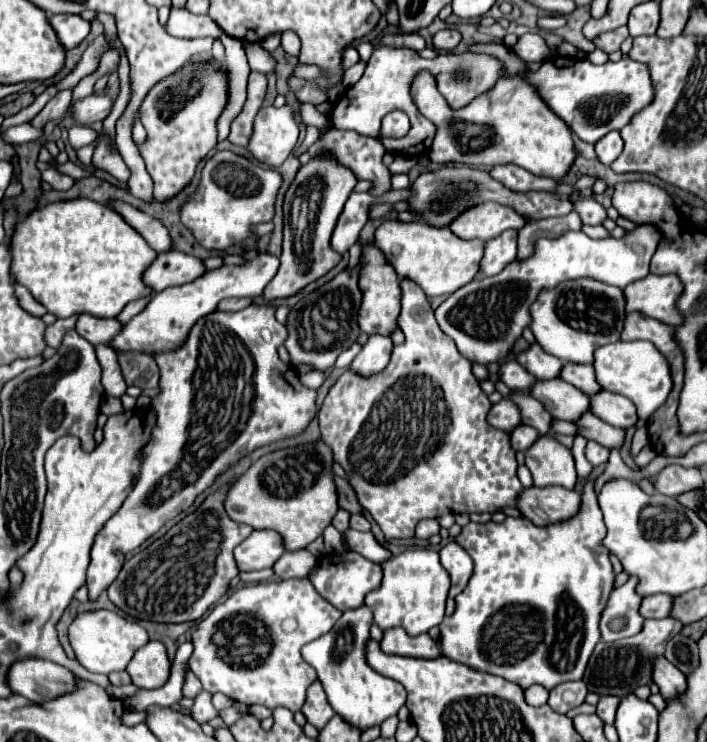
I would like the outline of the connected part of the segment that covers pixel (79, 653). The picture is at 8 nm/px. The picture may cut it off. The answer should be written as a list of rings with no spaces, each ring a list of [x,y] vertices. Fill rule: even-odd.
[[[93,610],[93,612],[85,612],[73,620],[73,624],[69,628],[69,640],[75,650],[77,662],[81,666],[85,666],[89,672],[107,676],[111,672],[125,670],[129,660],[133,658],[133,654],[149,642],[149,636],[147,636],[145,628],[141,628],[135,622],[125,620],[123,616],[119,616],[111,610]]]

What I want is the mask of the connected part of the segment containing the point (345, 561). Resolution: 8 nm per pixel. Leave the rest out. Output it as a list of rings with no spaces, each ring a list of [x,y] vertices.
[[[347,552],[343,556],[334,555],[321,558],[319,564],[317,564],[317,568],[311,572],[309,580],[315,586],[315,590],[327,602],[331,602],[335,608],[339,608],[341,612],[345,612],[349,608],[359,608],[363,604],[365,594],[371,592],[371,590],[375,590],[375,586],[379,586],[381,568],[375,562],[363,560],[363,556],[359,556],[357,552]]]

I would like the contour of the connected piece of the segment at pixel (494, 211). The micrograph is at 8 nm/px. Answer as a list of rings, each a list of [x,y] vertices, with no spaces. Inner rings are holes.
[[[483,202],[461,212],[449,224],[449,230],[463,240],[479,238],[487,242],[499,236],[503,230],[509,230],[509,228],[519,230],[523,226],[525,226],[523,216],[517,214],[513,208],[495,204],[495,202]]]

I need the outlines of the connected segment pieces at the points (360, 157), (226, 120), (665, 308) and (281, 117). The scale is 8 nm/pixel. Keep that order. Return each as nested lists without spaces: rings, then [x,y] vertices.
[[[333,128],[329,134],[323,136],[323,140],[315,142],[309,148],[309,154],[319,154],[319,152],[335,152],[337,160],[351,168],[359,180],[371,180],[375,188],[371,194],[381,196],[389,192],[389,180],[391,174],[387,172],[385,164],[381,162],[385,148],[379,144],[379,140],[361,136],[351,130],[337,130]]]
[[[223,34],[219,38],[225,46],[225,74],[227,74],[227,106],[223,108],[221,116],[217,118],[217,140],[225,140],[229,134],[229,124],[233,122],[233,118],[241,112],[243,102],[247,98],[247,76],[251,72],[249,64],[247,64],[247,56],[243,52],[243,46],[239,40]]]
[[[649,274],[639,282],[631,282],[625,288],[627,312],[643,312],[663,324],[681,326],[685,322],[683,312],[677,308],[677,300],[683,292],[683,284],[677,274]]]
[[[259,108],[247,150],[255,160],[279,168],[297,146],[297,138],[299,126],[295,108]]]

